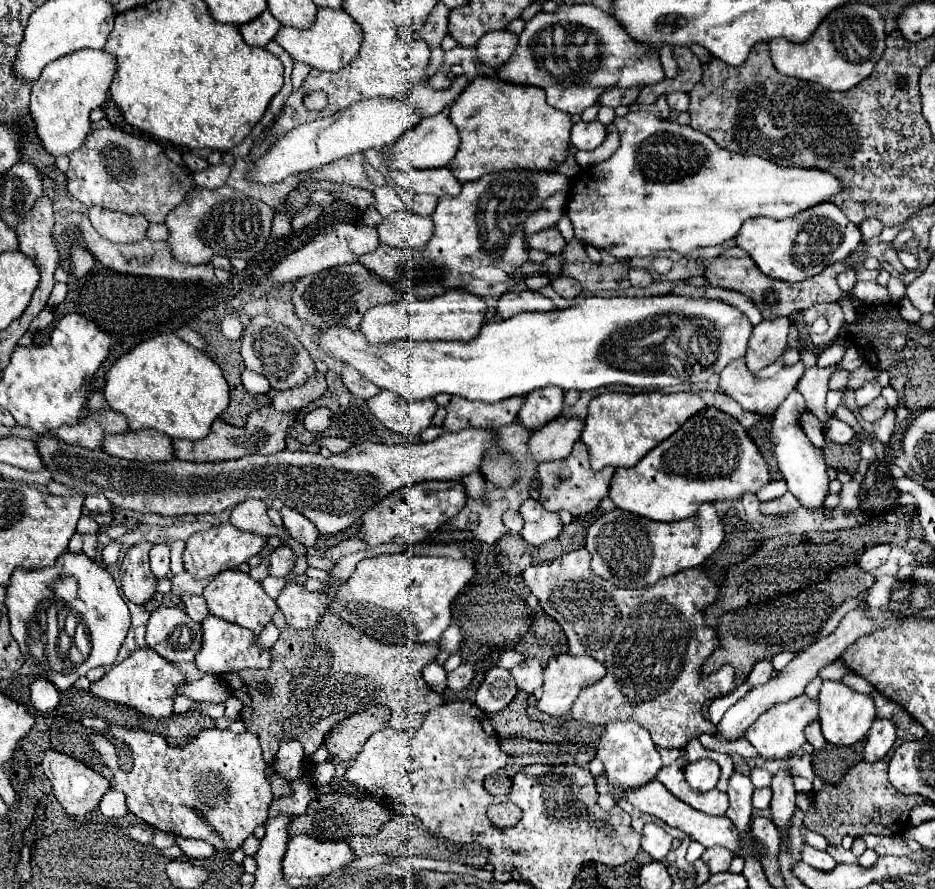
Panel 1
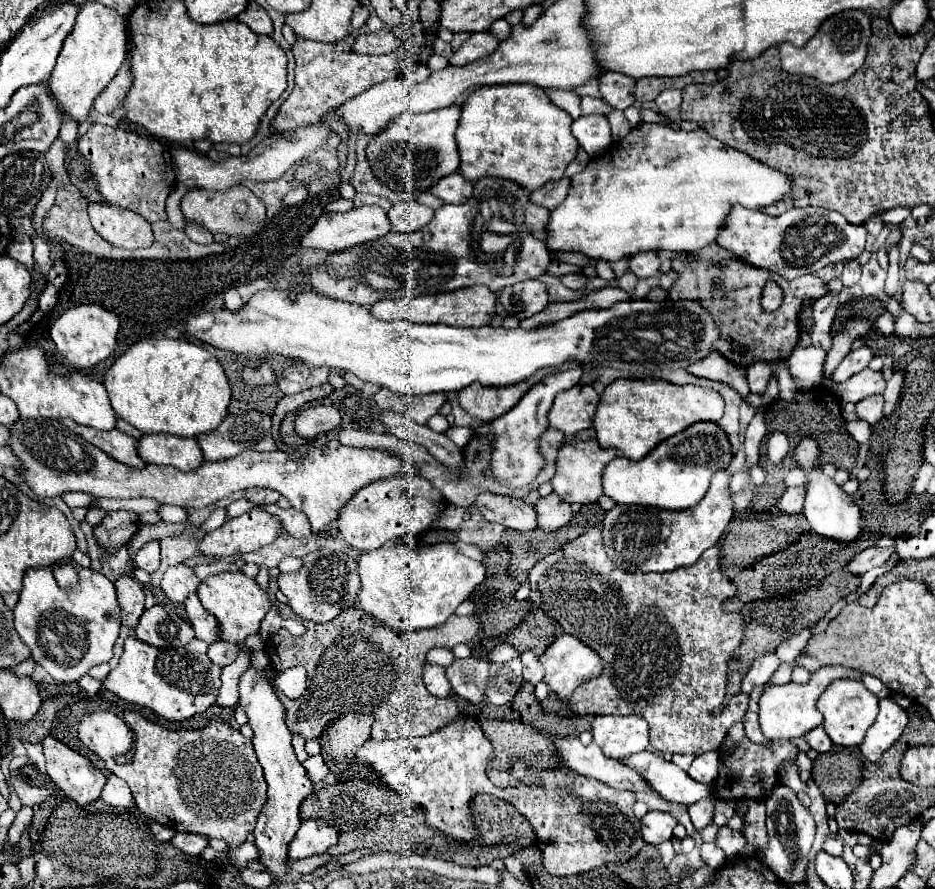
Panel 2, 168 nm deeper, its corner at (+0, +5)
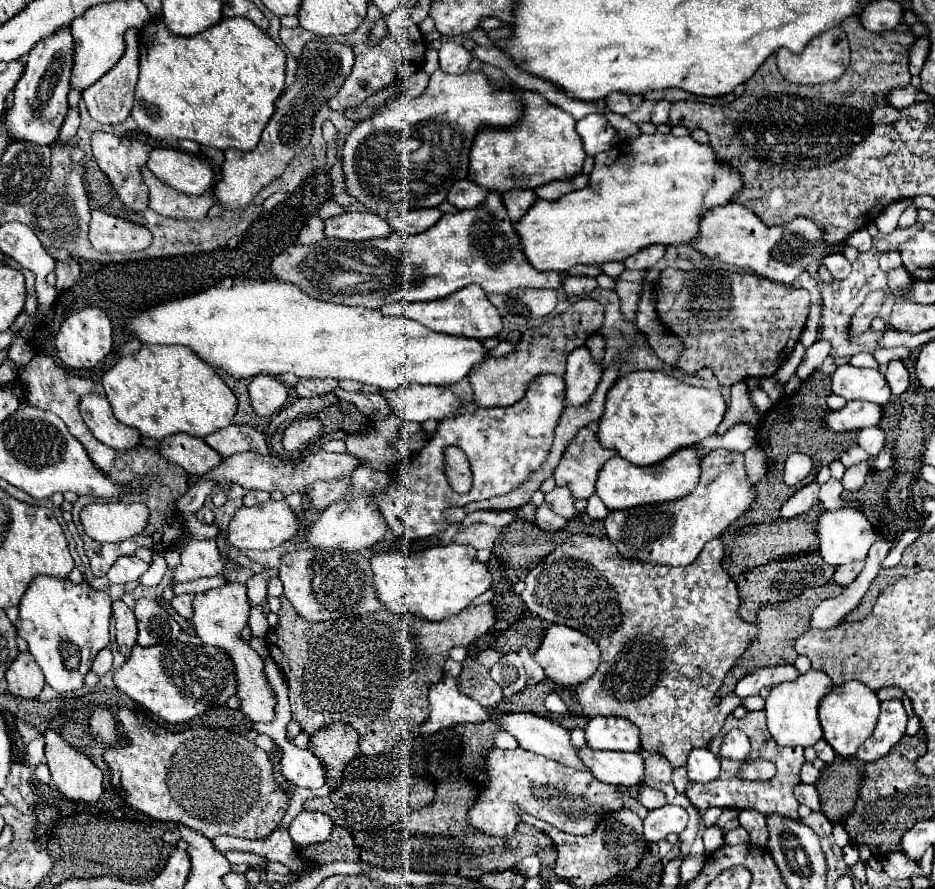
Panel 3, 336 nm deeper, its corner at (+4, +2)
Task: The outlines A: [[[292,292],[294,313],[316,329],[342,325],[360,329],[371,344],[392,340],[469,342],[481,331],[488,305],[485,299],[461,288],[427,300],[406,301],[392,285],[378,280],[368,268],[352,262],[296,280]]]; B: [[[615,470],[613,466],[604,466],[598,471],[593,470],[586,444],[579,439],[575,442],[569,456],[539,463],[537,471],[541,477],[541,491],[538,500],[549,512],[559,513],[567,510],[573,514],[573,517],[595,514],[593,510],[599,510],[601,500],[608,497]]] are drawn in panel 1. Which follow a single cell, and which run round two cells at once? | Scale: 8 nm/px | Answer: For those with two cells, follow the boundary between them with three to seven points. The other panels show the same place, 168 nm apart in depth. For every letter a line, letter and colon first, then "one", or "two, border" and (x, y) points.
A: two, border (402, 300), (374, 305), (361, 318), (359, 322), (360, 328)
B: one

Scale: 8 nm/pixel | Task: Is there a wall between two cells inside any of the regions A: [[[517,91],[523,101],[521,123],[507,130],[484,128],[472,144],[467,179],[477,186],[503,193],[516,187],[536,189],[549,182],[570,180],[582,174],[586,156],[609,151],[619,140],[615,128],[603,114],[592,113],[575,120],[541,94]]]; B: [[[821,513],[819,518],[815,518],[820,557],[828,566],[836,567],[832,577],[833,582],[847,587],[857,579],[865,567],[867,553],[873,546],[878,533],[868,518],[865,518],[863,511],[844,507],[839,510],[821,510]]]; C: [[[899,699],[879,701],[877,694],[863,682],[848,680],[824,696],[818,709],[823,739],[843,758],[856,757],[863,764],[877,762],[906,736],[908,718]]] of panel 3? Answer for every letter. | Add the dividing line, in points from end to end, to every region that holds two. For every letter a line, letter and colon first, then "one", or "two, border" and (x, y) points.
A: two, border (576, 120), (575, 130), (587, 155)
B: two, border (865, 559), (844, 563), (836, 567)
C: two, border (881, 702), (874, 728), (858, 746), (855, 753), (856, 756)

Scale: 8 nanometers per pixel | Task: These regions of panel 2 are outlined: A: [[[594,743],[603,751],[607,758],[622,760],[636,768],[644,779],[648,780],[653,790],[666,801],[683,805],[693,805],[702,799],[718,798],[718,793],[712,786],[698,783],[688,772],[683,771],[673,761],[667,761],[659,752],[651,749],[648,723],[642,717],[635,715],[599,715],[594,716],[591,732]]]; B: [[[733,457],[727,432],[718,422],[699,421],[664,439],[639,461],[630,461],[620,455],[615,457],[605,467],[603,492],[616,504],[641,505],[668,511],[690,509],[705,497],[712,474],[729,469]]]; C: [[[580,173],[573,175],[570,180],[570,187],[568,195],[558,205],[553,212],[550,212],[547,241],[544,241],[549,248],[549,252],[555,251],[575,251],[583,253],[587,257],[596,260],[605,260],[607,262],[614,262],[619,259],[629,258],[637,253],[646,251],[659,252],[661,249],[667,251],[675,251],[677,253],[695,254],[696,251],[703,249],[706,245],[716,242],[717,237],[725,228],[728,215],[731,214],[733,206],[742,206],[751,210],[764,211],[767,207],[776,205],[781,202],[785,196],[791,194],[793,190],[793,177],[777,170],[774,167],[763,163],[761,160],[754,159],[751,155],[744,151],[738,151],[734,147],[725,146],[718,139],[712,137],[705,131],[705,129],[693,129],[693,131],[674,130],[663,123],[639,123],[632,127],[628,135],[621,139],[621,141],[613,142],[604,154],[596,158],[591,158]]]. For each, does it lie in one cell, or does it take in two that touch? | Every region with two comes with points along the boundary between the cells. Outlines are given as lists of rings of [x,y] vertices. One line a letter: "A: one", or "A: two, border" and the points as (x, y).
A: two, border (650, 749), (640, 750), (622, 760)
B: one
C: one

